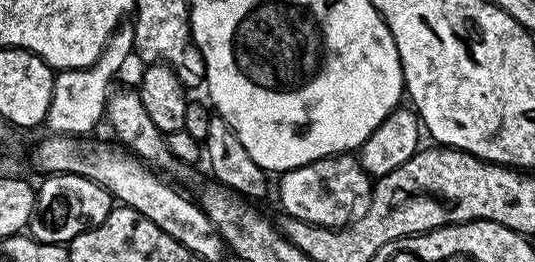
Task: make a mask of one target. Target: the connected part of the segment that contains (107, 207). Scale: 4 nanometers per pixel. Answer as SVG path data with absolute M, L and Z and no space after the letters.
M48 174L42 180L44 182L38 183L35 192L35 203L29 223L29 233L38 242L57 244L58 246L69 244L77 236L81 236L81 232L89 232L93 228L97 228L97 224L105 221L113 209L113 199L108 190L101 188L101 184L97 184L85 176L80 174Z

